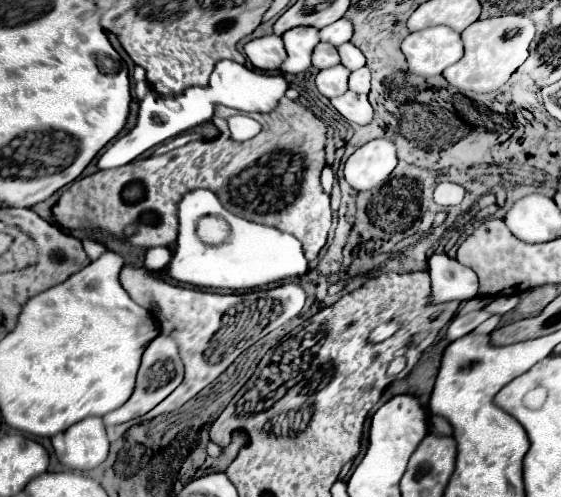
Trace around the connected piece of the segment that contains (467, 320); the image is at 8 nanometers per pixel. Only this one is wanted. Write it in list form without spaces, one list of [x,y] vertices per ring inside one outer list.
[[[471,311],[467,315],[461,315],[461,317],[455,317],[453,321],[449,321],[447,325],[447,341],[455,341],[467,333],[471,333],[477,325],[481,325],[485,319],[489,319],[489,313],[487,311]]]

